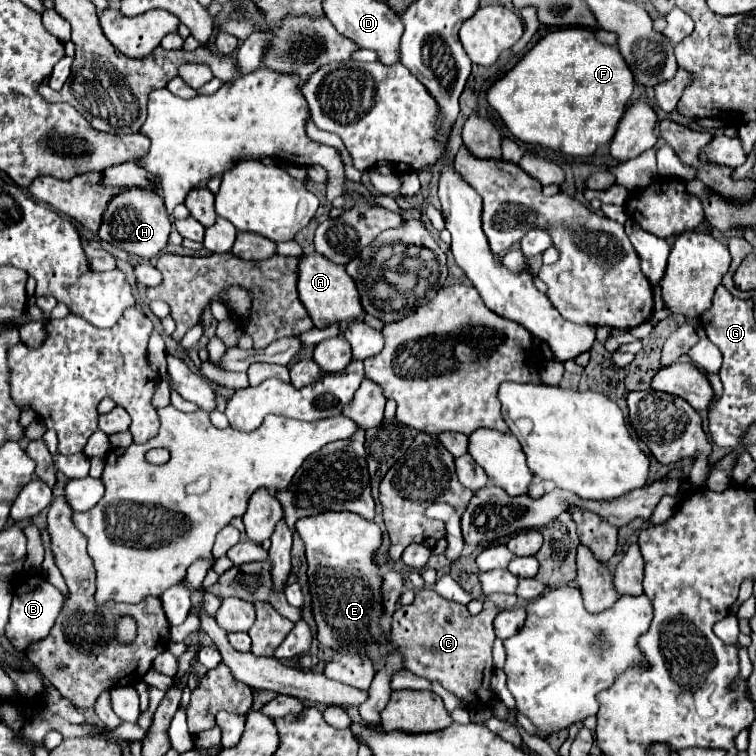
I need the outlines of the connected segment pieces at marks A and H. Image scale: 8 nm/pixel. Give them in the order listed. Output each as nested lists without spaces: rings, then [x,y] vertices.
[[[312,253],[312,255],[300,259],[298,293],[300,293],[300,301],[308,309],[310,317],[318,329],[330,327],[332,323],[358,319],[364,313],[360,297],[358,297],[358,289],[354,285],[354,279],[346,273],[346,267],[328,261],[320,253]]]
[[[128,189],[124,193],[118,193],[114,199],[110,199],[102,225],[98,229],[98,237],[132,255],[152,259],[166,247],[170,231],[172,223],[168,221],[162,197],[148,189]]]

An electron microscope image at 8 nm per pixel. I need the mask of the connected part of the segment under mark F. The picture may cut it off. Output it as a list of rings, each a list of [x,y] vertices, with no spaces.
[[[570,26],[548,33],[544,39],[540,39],[504,77],[490,85],[486,91],[486,101],[498,111],[508,131],[518,141],[560,151],[566,157],[586,157],[614,137],[616,125],[624,115],[632,89],[632,71],[626,67],[618,49],[596,41],[594,33],[588,28]]]

